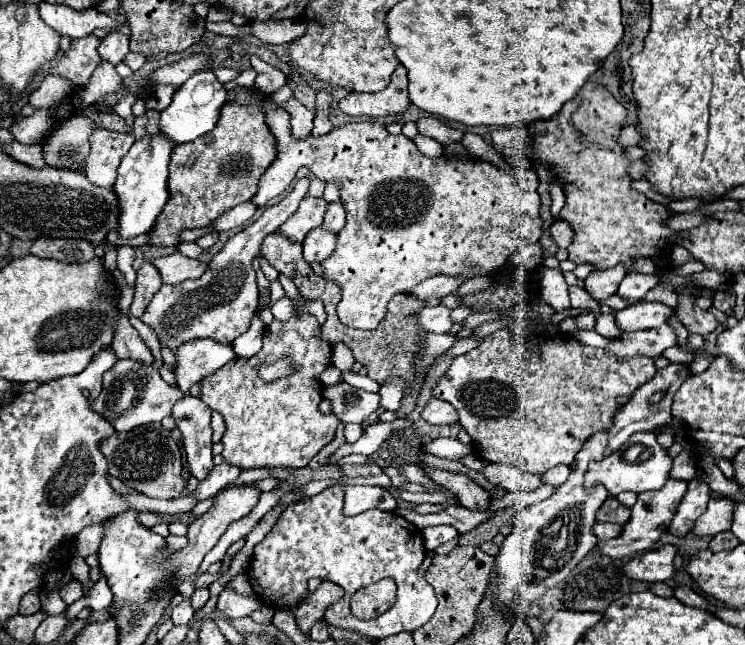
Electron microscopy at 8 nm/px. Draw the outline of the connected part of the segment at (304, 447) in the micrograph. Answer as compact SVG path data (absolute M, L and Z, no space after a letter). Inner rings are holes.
M294 311L294 315L288 321L278 321L274 319L272 325L268 325L264 329L264 337L262 337L262 351L250 359L244 357L236 357L232 359L228 365L224 365L222 369L218 369L216 373L204 377L200 381L200 399L214 411L218 411L224 421L226 421L226 431L222 435L222 443L224 443L224 451L222 457L226 463L238 465L242 469L248 467L290 467L290 469L298 469L298 467L306 467L308 461L334 439L336 427L338 427L338 419L328 413L320 413L318 411L318 403L322 401L320 397L320 373L324 367L330 365L332 359L332 349L326 347L326 341L322 341L318 337L318 321L314 315L306 313L306 311ZM278 357L292 357L292 367L294 367L294 375L278 379L274 383L264 383L258 379L256 373L256 365L260 363L272 363Z

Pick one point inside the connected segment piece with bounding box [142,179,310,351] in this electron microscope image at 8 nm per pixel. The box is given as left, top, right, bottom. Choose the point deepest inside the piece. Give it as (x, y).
(219, 305)

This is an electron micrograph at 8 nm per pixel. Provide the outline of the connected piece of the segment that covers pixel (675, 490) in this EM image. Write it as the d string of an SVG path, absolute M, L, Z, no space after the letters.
M668 479L664 489L660 491L652 491L652 493L640 493L638 495L638 501L636 505L632 507L632 517L628 519L628 523L622 527L622 533L614 539L608 539L608 541L598 541L596 545L596 551L600 555L606 555L606 557L614 557L614 559L622 559L622 557L634 557L636 553L644 553L644 551L650 551L662 533L668 531L674 515L676 515L676 509L684 497L688 489L688 481L682 481L682 479Z

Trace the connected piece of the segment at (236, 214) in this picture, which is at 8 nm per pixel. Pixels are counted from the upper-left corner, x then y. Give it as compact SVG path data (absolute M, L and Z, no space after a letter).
M246 201L246 203L240 203L240 205L236 205L236 207L232 207L232 209L228 209L226 213L222 213L218 219L214 219L212 223L210 223L210 227L214 229L214 231L230 231L230 229L234 229L234 227L238 227L238 225L244 225L252 215L254 215L254 211L256 211L256 205L252 203L252 201Z

